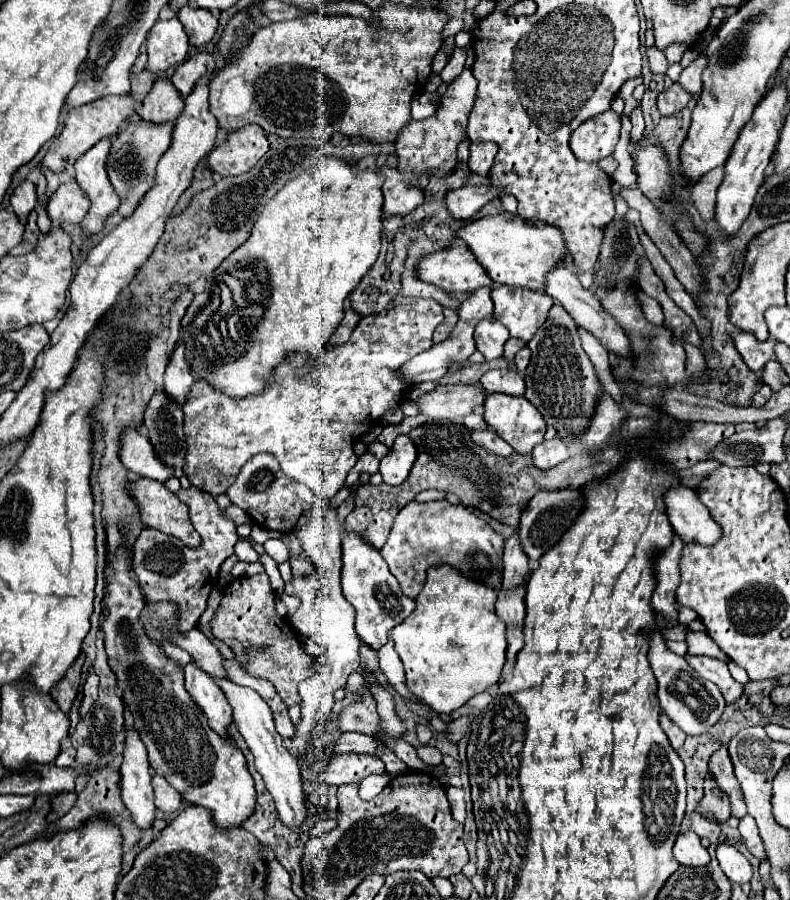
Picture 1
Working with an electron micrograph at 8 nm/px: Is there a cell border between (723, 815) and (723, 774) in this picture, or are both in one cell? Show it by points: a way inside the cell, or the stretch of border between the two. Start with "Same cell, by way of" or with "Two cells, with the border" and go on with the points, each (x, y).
Two cells, with the border (709, 772), (713, 775), (718, 787), (723, 789), (725, 794), (728, 794), (731, 816)

